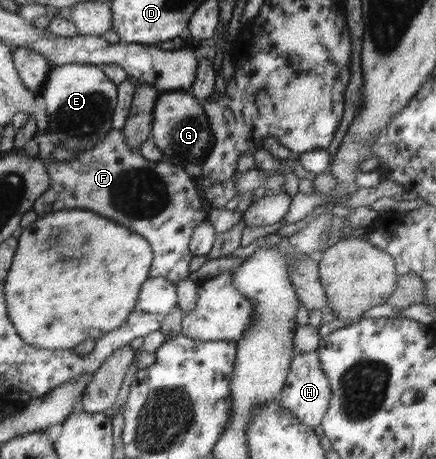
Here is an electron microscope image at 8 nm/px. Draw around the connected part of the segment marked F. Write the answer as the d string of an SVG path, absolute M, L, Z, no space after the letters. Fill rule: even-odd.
M120 129L109 131L102 142L87 151L78 152L76 157L65 161L44 160L44 166L50 174L50 186L36 200L34 210L40 217L62 209L88 209L99 213L100 216L118 220L122 224L145 237L154 250L154 262L151 264L151 278L162 277L176 282L188 278L190 272L190 235L194 227L204 221L206 214L202 212L200 204L202 198L198 194L198 186L190 174L186 174L180 165L163 160L161 163L148 160L140 154L139 149L132 149L125 141L125 134Z

